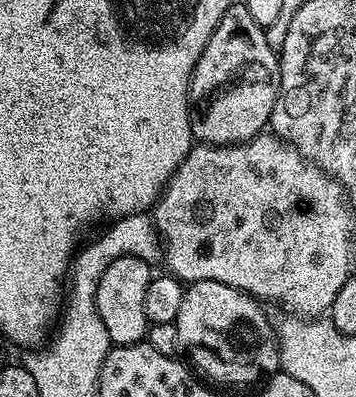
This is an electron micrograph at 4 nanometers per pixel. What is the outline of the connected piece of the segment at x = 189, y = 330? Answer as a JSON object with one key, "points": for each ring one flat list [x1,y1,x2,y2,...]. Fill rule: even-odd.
{"points":[[216,280,193,281,185,288,179,314,174,320,178,342,188,349,198,345,212,347,220,343,222,331,226,333,232,329,232,337,238,337,246,343,260,343,272,347,270,333,275,326,269,321,260,305,261,302,250,294,241,289,228,287,227,284,218,283]]}

